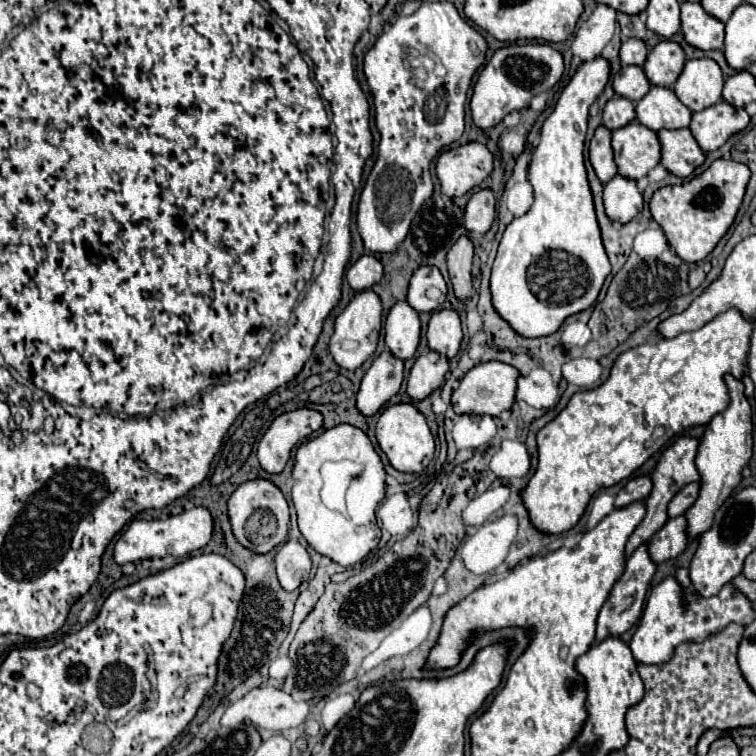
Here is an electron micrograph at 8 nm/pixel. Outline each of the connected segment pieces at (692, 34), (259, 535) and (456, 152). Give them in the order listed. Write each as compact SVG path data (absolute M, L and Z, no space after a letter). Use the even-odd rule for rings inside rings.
M681 4L681 28L683 38L689 46L699 50L723 50L723 24L707 14L701 4Z
M249 480L249 482L243 482L231 494L231 498L229 498L229 520L231 520L231 526L233 526L233 534L235 534L235 538L239 540L241 546L245 546L247 550L257 552L257 554L267 554L277 544L281 544L287 536L287 530L289 530L289 504L287 504L285 496L281 494L281 490L273 482L269 482L269 480ZM255 510L271 512L277 518L275 528L265 528L263 522L261 522L263 516L253 516Z
M469 142L459 148L451 148L437 158L437 178L441 192L449 198L463 196L471 188L479 186L493 170L493 154L485 144Z

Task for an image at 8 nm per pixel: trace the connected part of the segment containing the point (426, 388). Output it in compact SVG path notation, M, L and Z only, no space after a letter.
M429 352L425 356L419 356L407 380L407 394L411 396L411 400L421 402L433 390L437 390L443 384L447 370L449 370L449 362L441 358L441 354Z

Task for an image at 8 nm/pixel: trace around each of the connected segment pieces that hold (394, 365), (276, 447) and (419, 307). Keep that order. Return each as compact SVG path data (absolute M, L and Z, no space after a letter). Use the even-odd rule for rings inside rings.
M389 350L381 352L361 380L361 388L357 392L357 410L363 416L377 414L399 392L401 380L403 360L395 358Z
M299 408L275 418L257 446L257 458L265 472L279 474L289 462L291 450L309 434L319 430L323 418L319 412Z
M421 266L415 270L411 282L409 282L409 294L407 302L409 306L423 314L423 312L433 312L445 302L447 294L447 284L441 276L441 272L435 266ZM429 290L439 290L441 296L429 296Z

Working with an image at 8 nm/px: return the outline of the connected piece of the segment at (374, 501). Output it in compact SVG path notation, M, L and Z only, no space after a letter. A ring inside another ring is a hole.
M339 424L335 428L325 430L321 436L301 444L295 454L295 466L293 466L293 490L291 500L297 510L299 518L299 530L309 542L309 546L321 554L331 558L333 562L349 568L357 562L361 562L381 540L381 530L375 520L375 508L385 496L385 470L381 464L379 454L373 450L371 440L367 434L355 426ZM337 460L351 460L359 464L359 470L351 476L353 484L349 484L349 508L347 510L333 510L327 508L321 500L321 466L323 462L337 462Z

